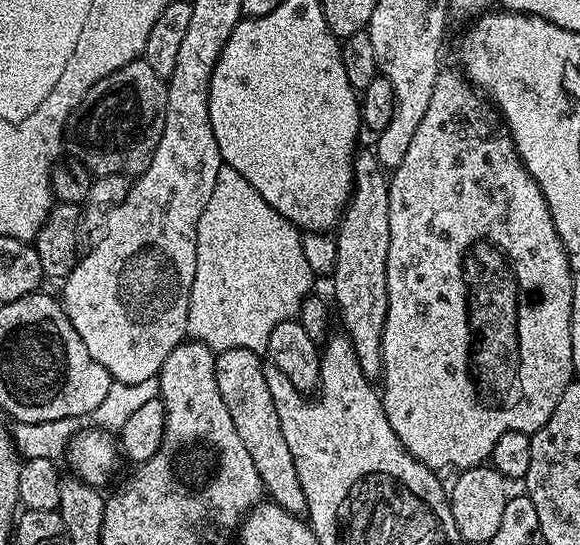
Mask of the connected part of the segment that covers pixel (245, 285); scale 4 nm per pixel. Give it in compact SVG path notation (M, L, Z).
M223 164L220 174L216 174L216 187L212 189L212 198L208 198L208 206L204 206L204 214L200 214L200 222L196 226L196 278L192 278L192 294L188 302L188 326L186 327L189 339L207 344L216 354L237 348L252 350L259 354L265 353L272 330L276 330L280 322L297 317L304 298L311 295L313 288L310 287L316 283L314 271L310 269L308 261L304 258L302 237L303 233L295 228L292 222L288 222L288 218L276 214L276 210L272 210L272 206L268 206L268 202L264 202L264 198L260 198L256 190L252 190L252 182L248 182L248 178L243 178L236 170L232 170L232 166Z

